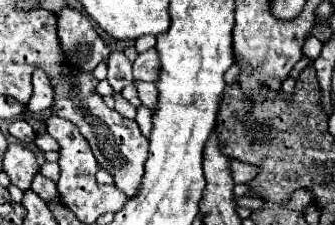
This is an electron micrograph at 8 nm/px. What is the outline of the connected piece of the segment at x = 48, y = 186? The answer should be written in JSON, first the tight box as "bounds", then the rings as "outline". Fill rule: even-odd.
{"bounds":[31,173,57,201],"outline":[[[37,173],[37,175],[33,177],[31,187],[33,187],[33,191],[35,191],[37,195],[41,195],[43,201],[53,201],[53,199],[57,199],[57,187],[55,187],[55,183],[53,183],[51,179],[43,177],[41,173]]]}

